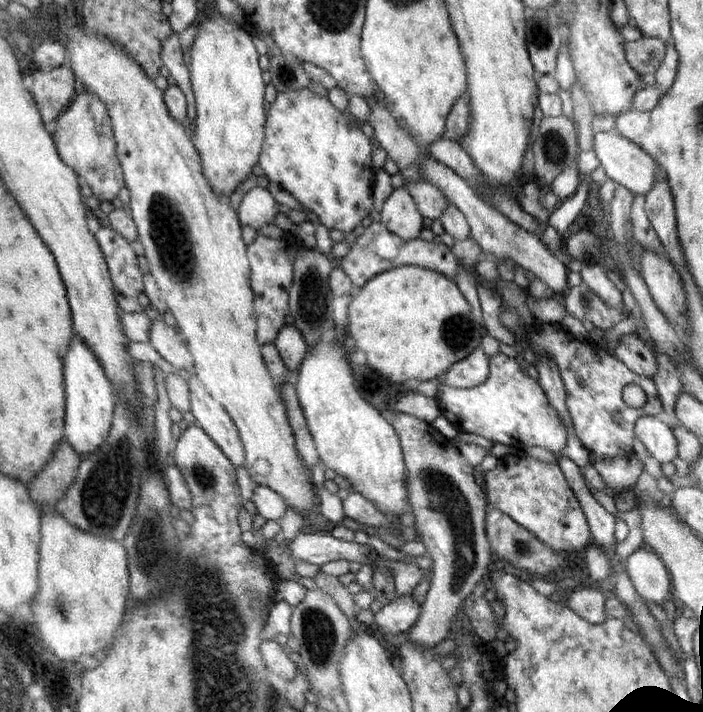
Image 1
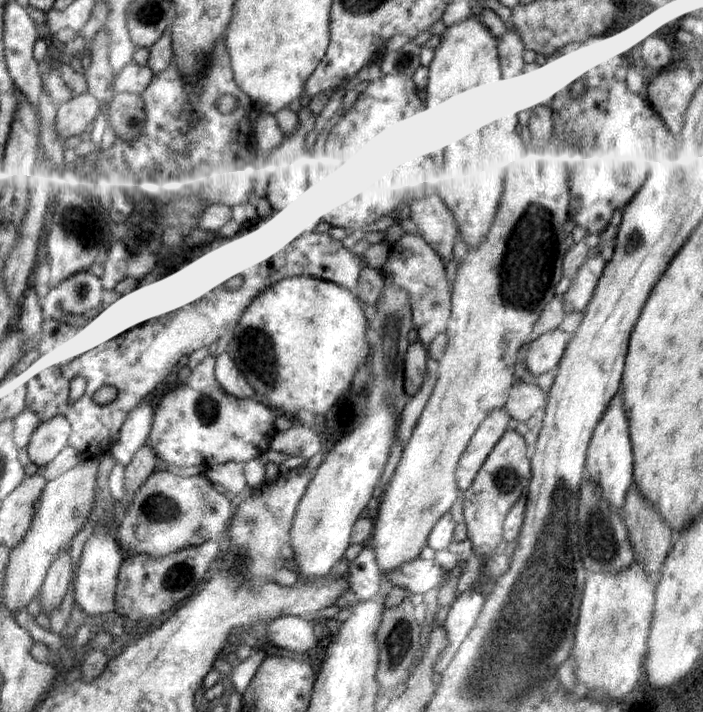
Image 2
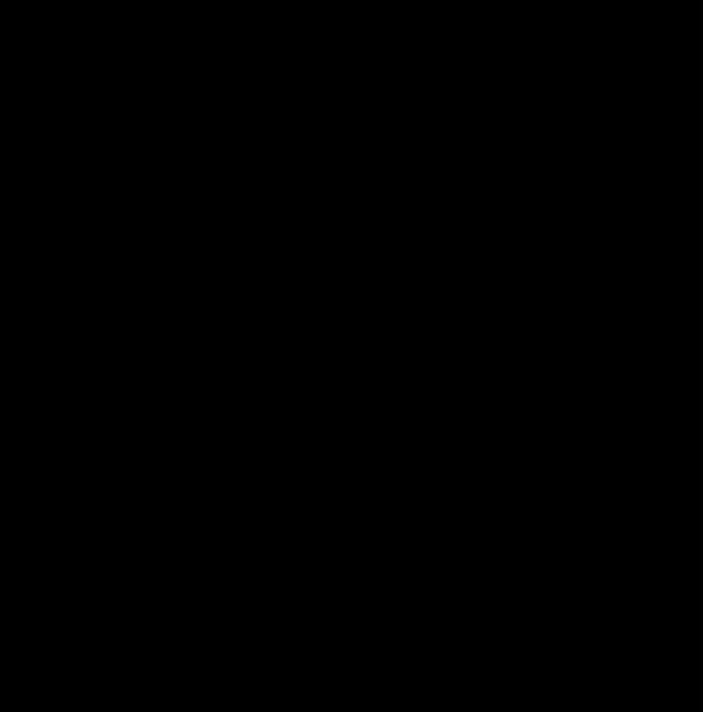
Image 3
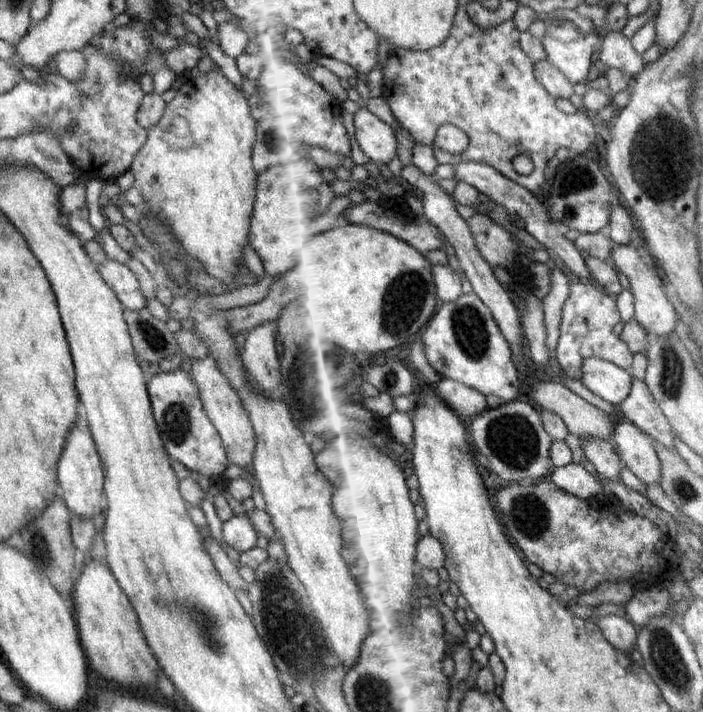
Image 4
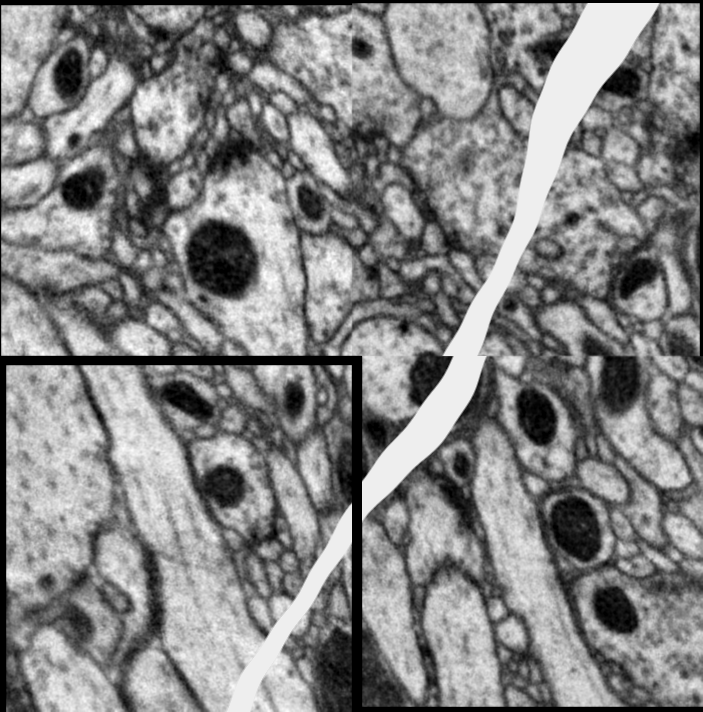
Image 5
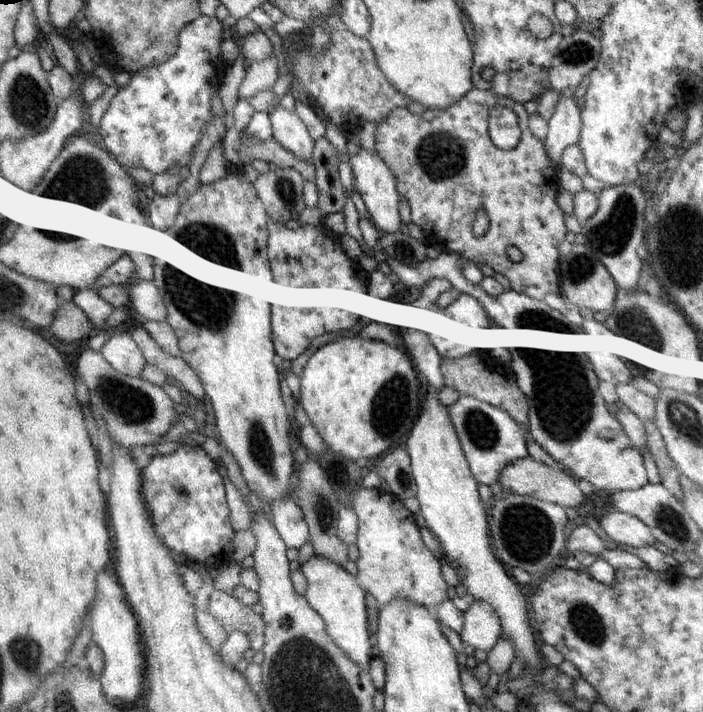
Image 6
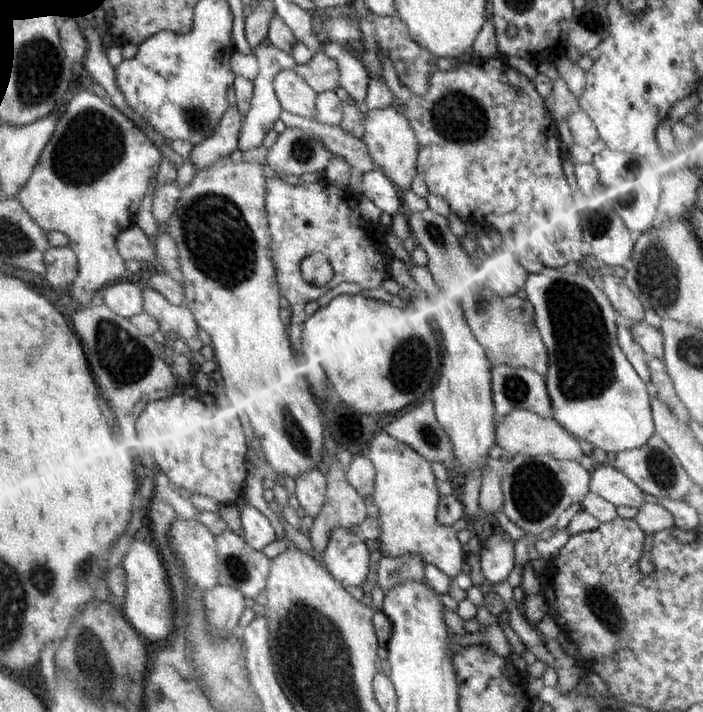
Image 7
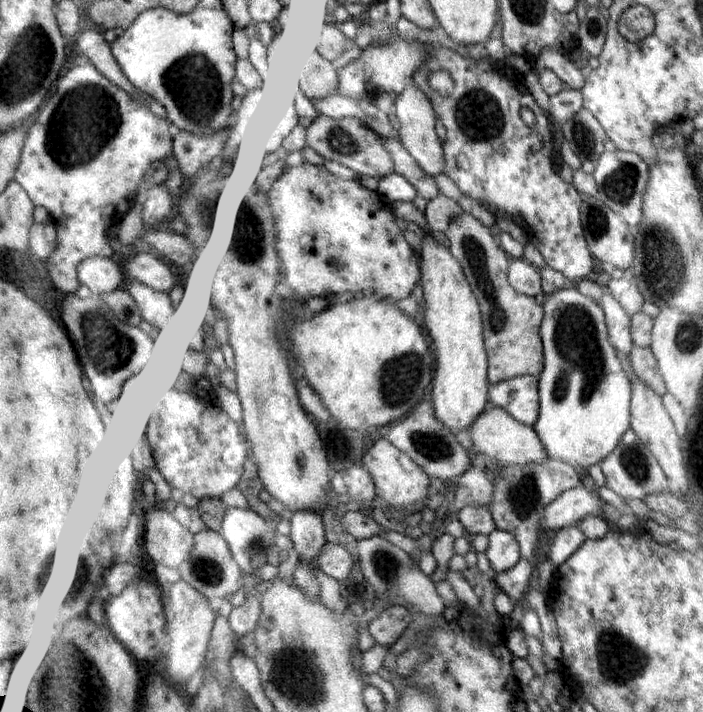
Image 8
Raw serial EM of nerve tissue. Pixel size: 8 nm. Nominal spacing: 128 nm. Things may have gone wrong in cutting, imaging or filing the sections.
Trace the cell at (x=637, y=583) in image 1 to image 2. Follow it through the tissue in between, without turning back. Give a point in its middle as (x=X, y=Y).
(x=52, y=592)

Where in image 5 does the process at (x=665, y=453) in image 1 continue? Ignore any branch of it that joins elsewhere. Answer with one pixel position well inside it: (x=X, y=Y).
(x=619, y=373)

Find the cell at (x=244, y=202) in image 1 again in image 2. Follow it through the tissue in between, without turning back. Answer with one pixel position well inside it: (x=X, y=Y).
(x=430, y=215)

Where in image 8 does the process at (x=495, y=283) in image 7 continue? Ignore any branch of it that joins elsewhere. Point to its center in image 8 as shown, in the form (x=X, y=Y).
(x=527, y=282)

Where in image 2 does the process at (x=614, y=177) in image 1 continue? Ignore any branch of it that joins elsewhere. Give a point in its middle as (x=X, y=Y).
(x=72, y=116)

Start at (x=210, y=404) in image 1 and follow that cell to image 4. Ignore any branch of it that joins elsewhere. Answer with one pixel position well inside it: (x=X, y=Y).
(x=223, y=404)

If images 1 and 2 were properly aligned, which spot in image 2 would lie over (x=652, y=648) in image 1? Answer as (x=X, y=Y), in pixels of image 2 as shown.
(x=45, y=688)

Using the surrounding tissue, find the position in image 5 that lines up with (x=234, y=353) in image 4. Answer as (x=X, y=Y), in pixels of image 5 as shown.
(x=288, y=421)

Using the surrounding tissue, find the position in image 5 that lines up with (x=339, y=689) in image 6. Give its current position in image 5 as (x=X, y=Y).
(x=387, y=682)

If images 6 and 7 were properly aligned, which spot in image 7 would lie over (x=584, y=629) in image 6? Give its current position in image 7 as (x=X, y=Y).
(x=585, y=591)

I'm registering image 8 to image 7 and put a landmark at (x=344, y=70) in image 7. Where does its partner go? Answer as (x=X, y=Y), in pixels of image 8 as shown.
(x=372, y=68)

